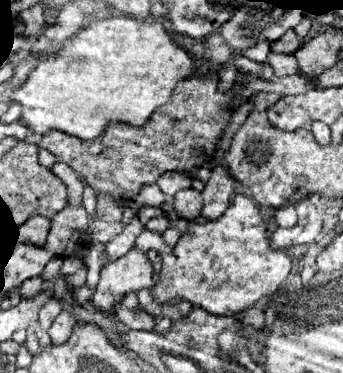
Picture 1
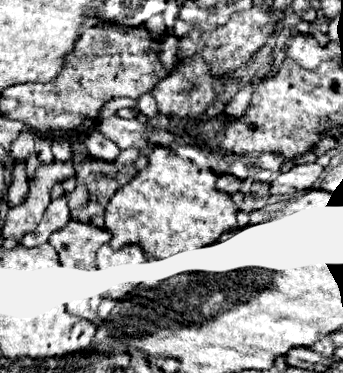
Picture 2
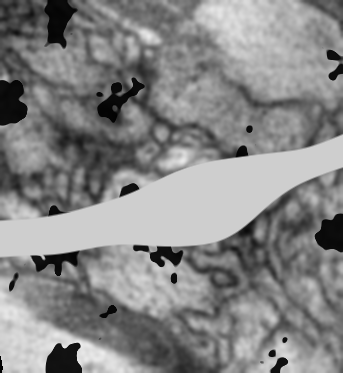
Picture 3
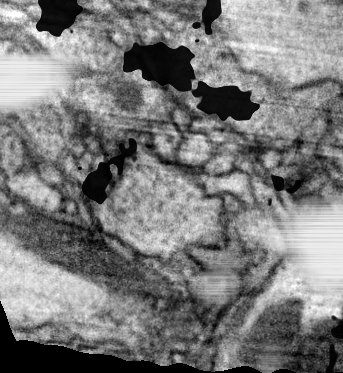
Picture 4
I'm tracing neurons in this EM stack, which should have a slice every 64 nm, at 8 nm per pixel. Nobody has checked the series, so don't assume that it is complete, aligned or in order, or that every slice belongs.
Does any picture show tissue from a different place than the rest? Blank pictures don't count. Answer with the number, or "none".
none

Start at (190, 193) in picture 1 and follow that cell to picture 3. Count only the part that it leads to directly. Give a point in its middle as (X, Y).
(173, 160)

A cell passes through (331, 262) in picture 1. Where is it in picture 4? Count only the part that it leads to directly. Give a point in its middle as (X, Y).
(27, 185)

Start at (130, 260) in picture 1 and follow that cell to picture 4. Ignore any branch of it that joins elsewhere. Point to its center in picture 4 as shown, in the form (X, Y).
(260, 234)

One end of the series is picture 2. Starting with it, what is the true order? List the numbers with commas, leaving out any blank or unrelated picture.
2, 3, 4, 1

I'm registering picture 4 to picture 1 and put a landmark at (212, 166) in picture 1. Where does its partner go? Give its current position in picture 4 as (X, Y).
(170, 107)

